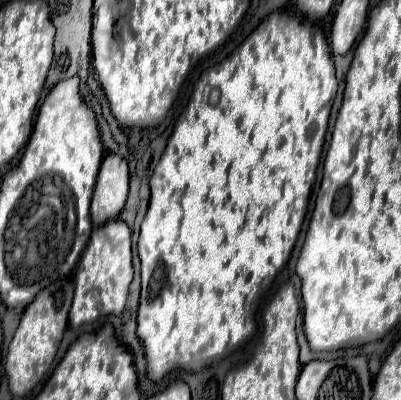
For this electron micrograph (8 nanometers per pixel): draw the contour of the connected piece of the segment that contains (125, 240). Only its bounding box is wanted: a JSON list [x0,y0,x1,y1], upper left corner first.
[70,219,132,329]

